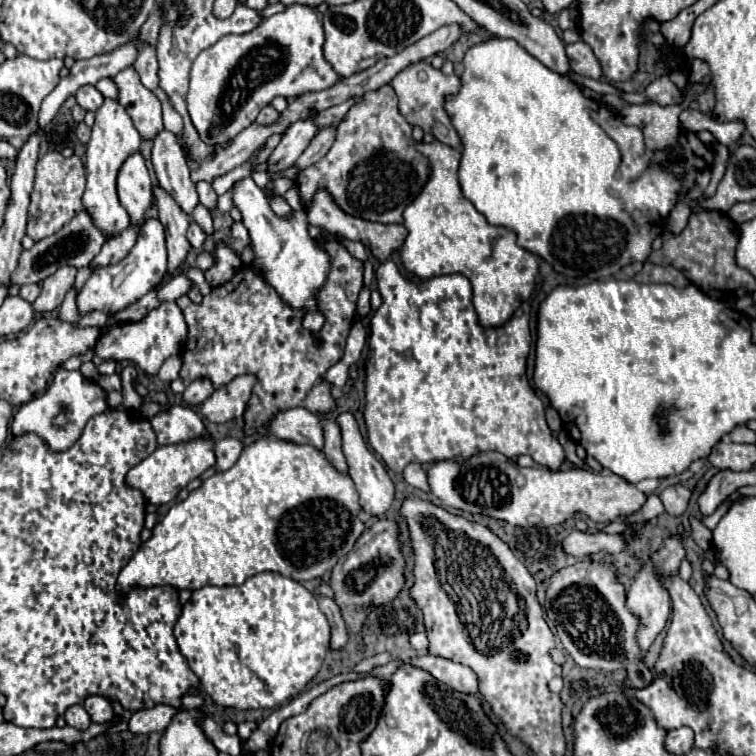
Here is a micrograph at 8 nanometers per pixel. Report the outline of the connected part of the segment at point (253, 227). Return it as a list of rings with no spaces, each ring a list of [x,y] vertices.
[[[243,178],[235,184],[233,202],[239,208],[243,224],[251,236],[253,260],[249,262],[249,266],[257,268],[257,272],[263,274],[265,282],[275,288],[275,292],[287,306],[305,312],[303,326],[311,332],[313,338],[317,338],[325,324],[325,316],[319,308],[317,294],[327,282],[331,256],[321,244],[317,244],[309,236],[307,214],[303,210],[293,210],[289,216],[277,216],[271,210],[265,192],[253,182],[253,178]]]

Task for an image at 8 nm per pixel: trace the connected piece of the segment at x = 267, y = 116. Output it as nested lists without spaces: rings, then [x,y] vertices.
[[[265,106],[261,112],[259,112],[259,116],[257,116],[257,124],[261,125],[270,125],[277,121],[279,117],[279,113],[273,108],[273,106]]]

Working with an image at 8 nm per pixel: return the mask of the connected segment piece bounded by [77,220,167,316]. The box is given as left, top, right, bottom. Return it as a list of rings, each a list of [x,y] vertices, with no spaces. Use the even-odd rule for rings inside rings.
[[[145,220],[141,224],[137,244],[121,262],[93,270],[93,274],[77,294],[77,310],[83,316],[93,310],[99,310],[105,314],[117,314],[129,308],[131,304],[135,304],[147,292],[155,290],[163,274],[167,272],[167,248],[165,248],[163,234],[165,234],[165,228],[161,226],[159,220]]]

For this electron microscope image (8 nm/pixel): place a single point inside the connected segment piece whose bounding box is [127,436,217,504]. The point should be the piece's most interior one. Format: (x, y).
(160, 476)

